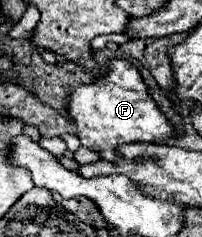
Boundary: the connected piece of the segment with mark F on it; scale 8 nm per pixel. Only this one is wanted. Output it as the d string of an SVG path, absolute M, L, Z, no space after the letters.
M111 58L107 74L97 76L91 84L77 86L67 96L67 118L75 122L81 146L99 154L101 160L119 160L115 148L125 142L155 142L169 140L173 128L161 114L157 104L147 92L147 84L131 62L123 58Z

